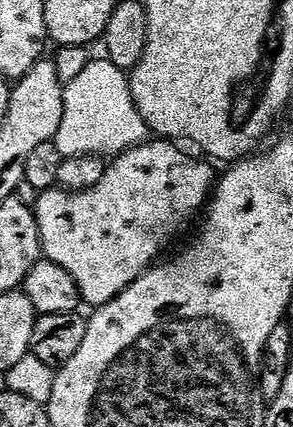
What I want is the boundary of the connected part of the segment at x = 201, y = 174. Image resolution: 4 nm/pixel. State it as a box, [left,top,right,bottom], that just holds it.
[33,140,217,308]

